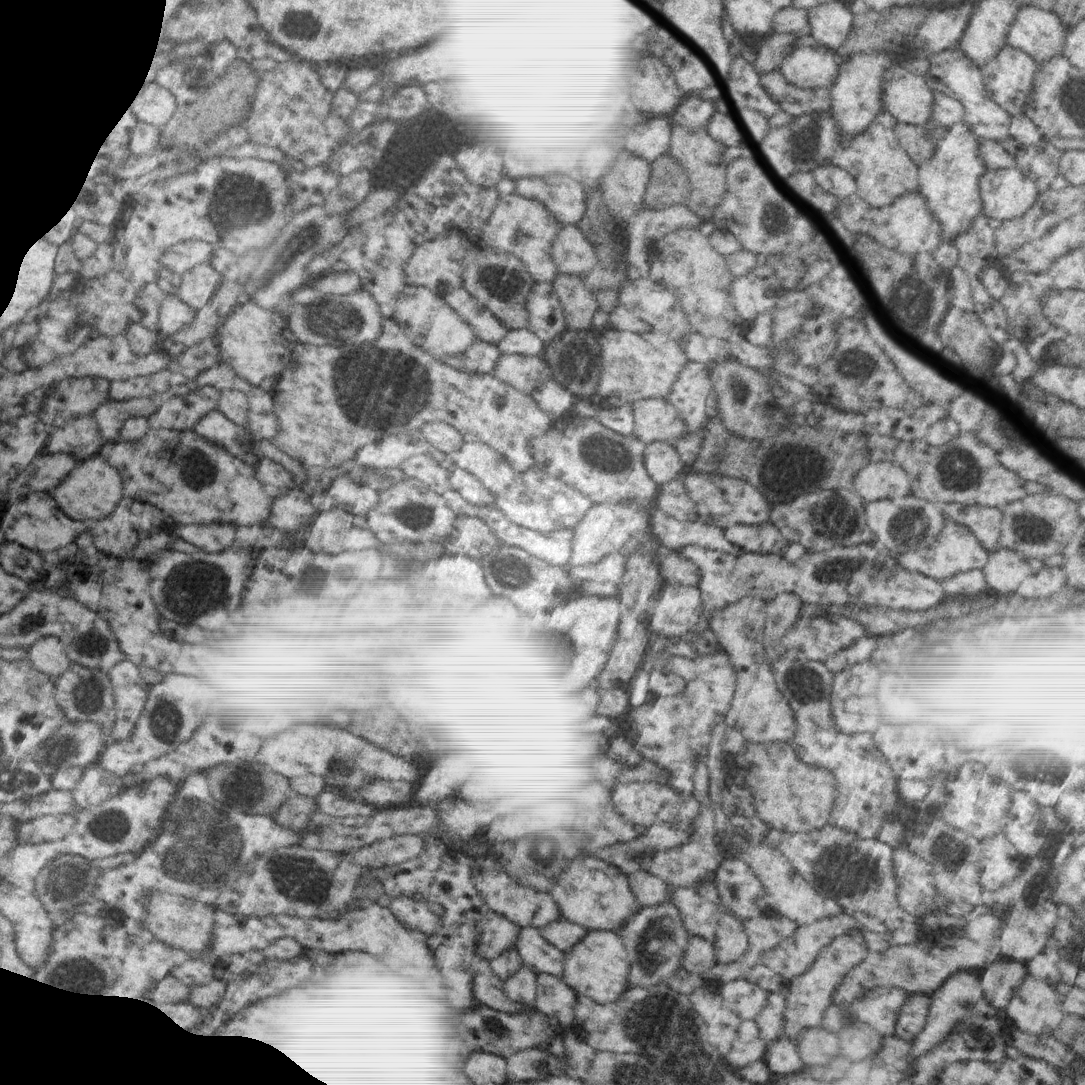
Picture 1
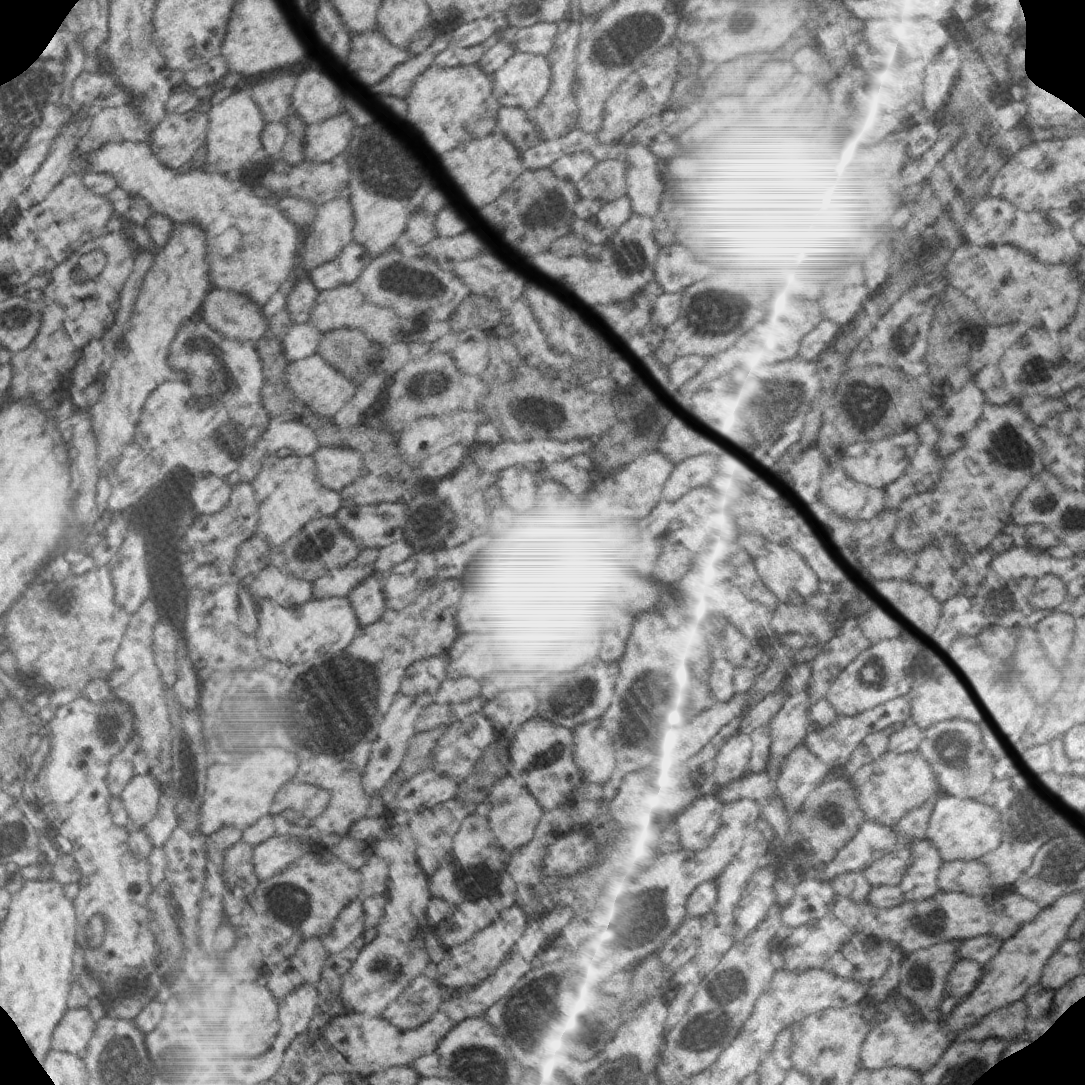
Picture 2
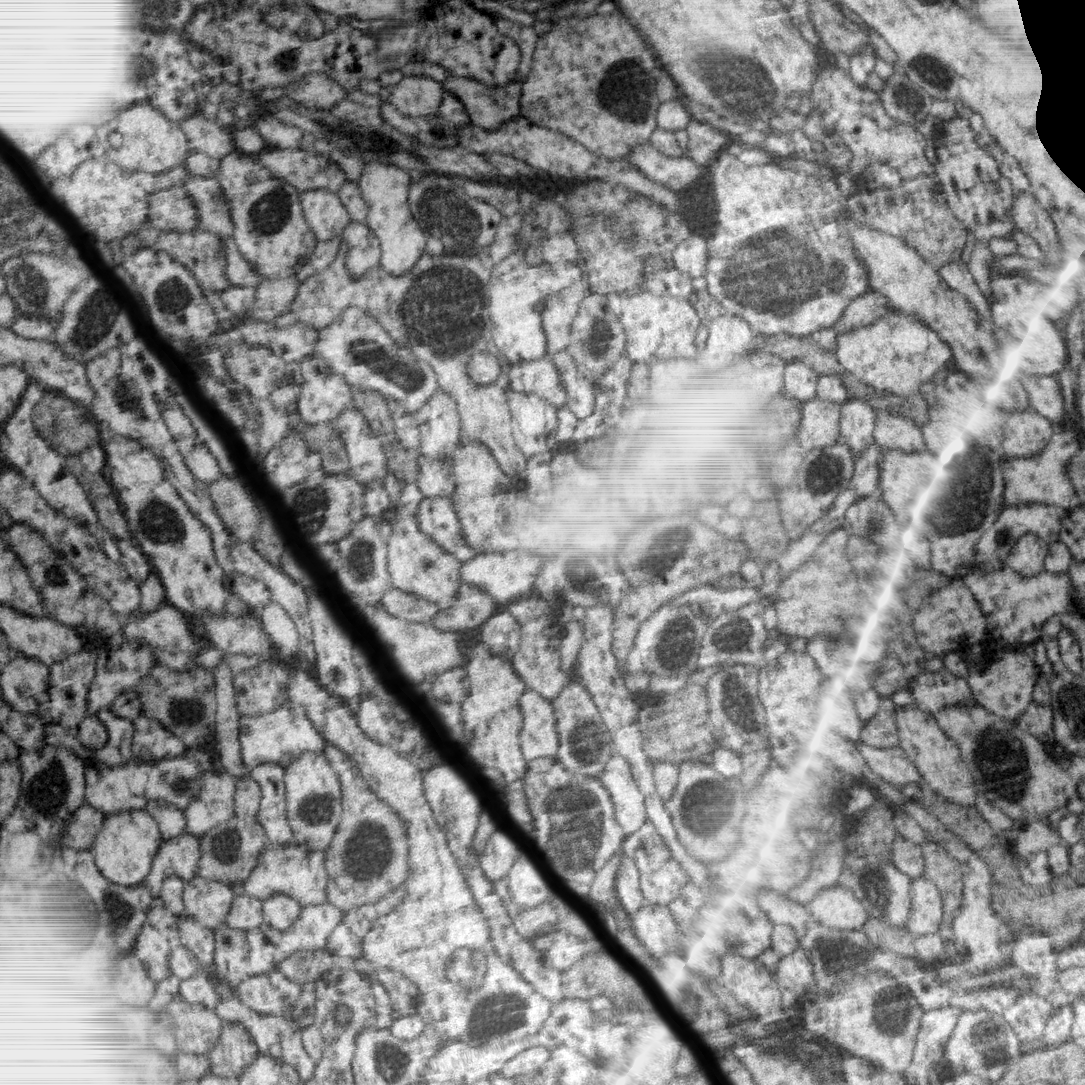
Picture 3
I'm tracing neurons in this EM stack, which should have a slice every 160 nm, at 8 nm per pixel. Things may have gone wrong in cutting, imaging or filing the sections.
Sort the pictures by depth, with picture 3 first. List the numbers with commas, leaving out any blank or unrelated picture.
3, 2, 1

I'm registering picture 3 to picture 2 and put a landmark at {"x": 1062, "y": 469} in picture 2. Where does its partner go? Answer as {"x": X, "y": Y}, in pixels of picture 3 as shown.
{"x": 456, "y": 1068}

